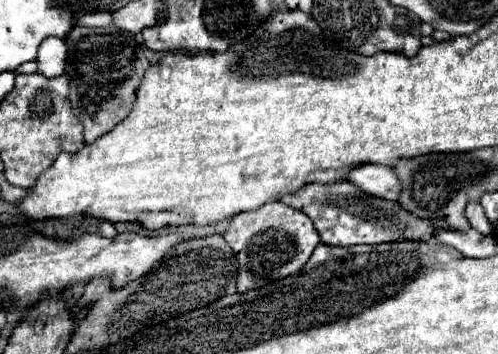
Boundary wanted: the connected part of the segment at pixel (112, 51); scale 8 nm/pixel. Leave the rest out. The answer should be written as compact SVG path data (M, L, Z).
M75 27L69 33L69 57L67 75L71 81L71 105L75 115L85 127L85 143L91 145L95 139L109 133L117 123L121 123L135 103L135 93L139 83L149 69L149 61L143 55L143 47L133 39L133 33L121 31L117 27L89 29Z

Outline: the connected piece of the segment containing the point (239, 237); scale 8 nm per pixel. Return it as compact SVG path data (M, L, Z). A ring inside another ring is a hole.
M277 201L265 203L255 211L237 213L223 237L237 259L237 293L259 289L271 281L295 275L319 245L317 231L307 215Z

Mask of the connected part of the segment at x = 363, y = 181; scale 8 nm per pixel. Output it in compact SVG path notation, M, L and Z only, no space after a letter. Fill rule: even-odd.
M359 165L347 173L349 183L363 189L367 195L379 199L397 199L397 175L393 175L391 167L383 165Z

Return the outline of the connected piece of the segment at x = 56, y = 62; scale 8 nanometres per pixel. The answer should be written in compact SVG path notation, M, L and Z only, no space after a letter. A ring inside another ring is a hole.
M49 37L45 39L45 43L41 43L39 47L39 55L37 55L37 63L39 63L39 73L45 77L55 77L55 75L63 75L63 61L65 61L65 45L63 39L59 37Z

